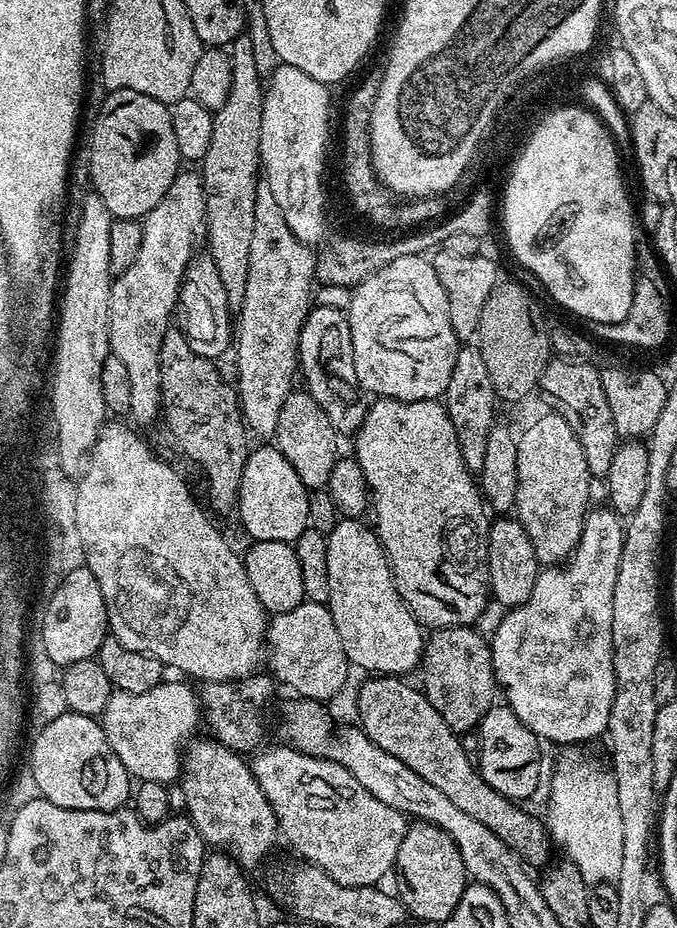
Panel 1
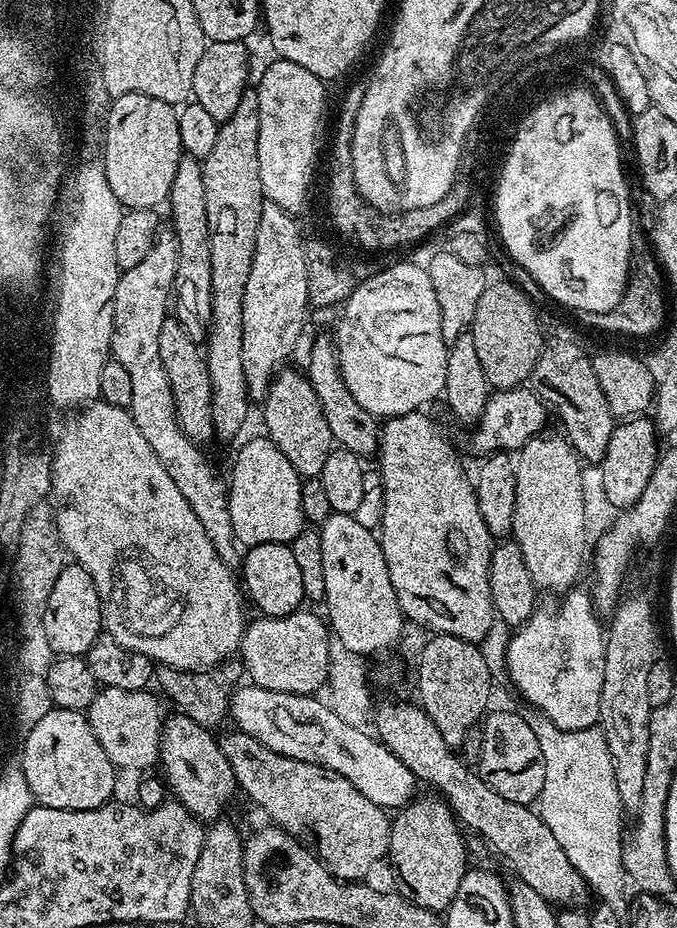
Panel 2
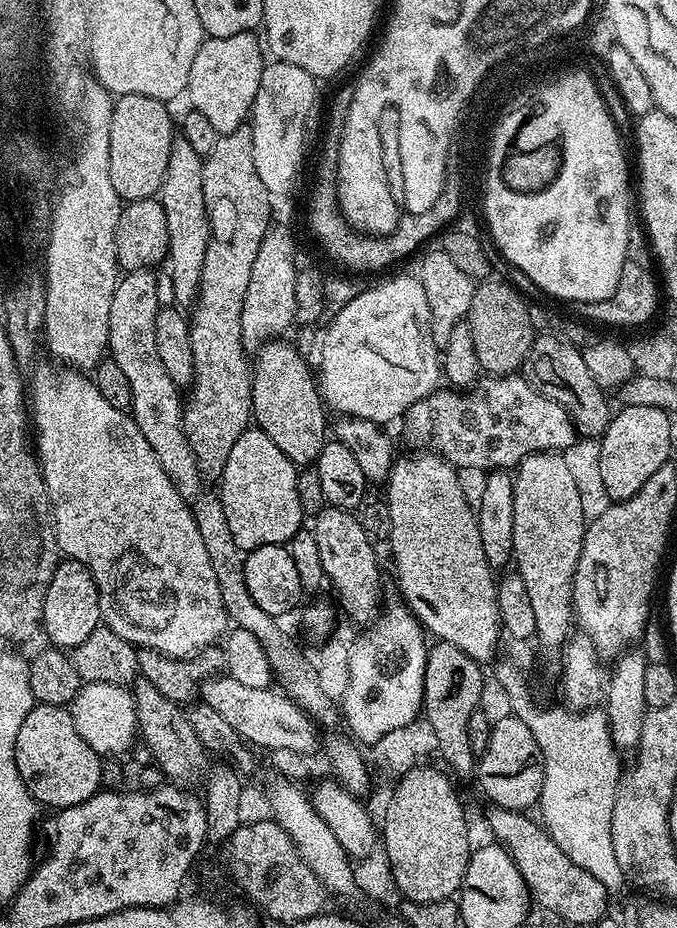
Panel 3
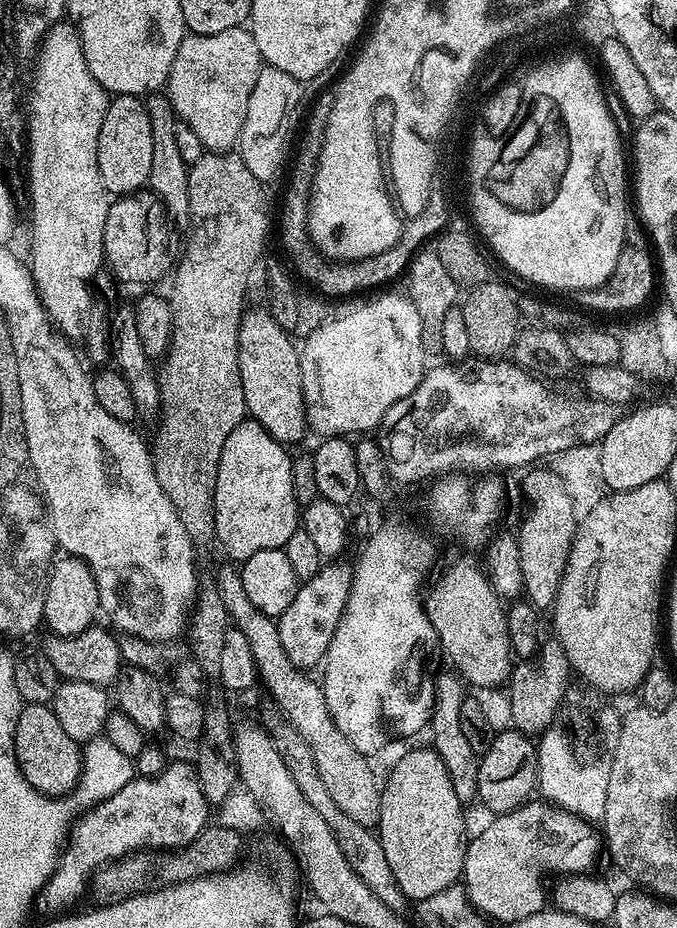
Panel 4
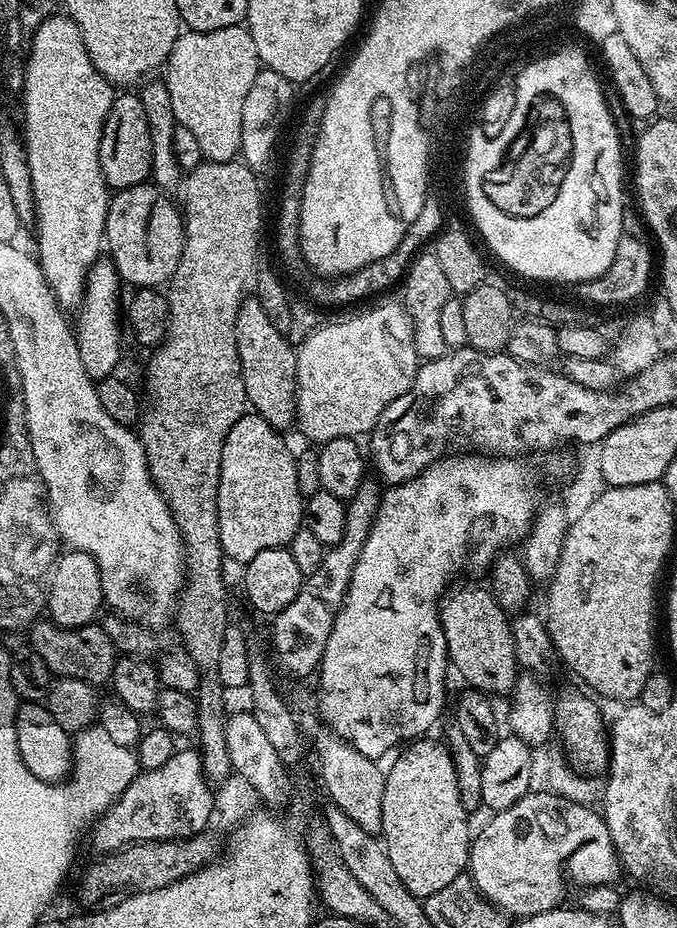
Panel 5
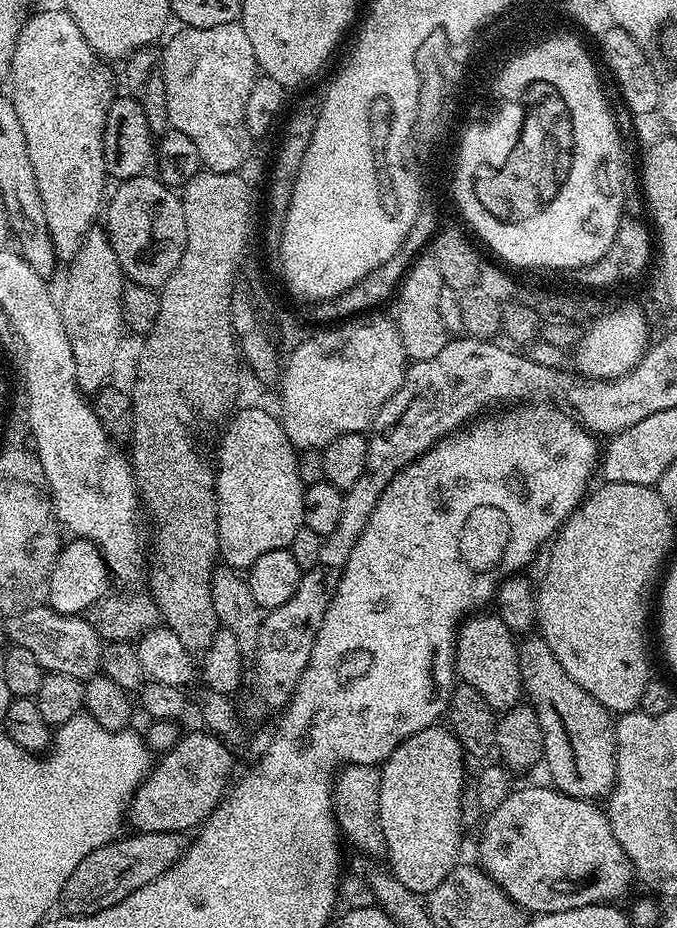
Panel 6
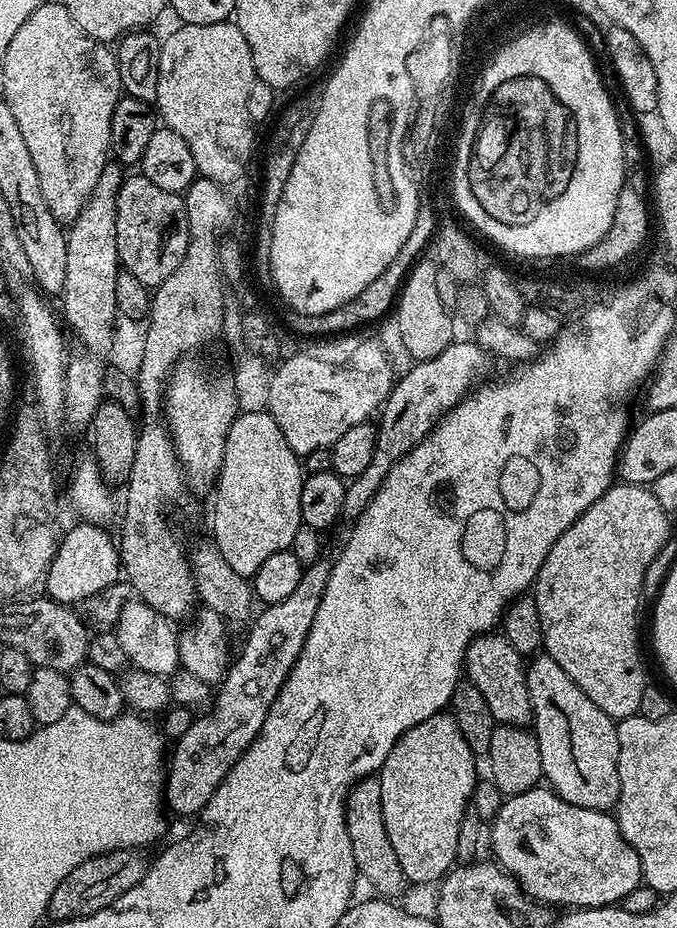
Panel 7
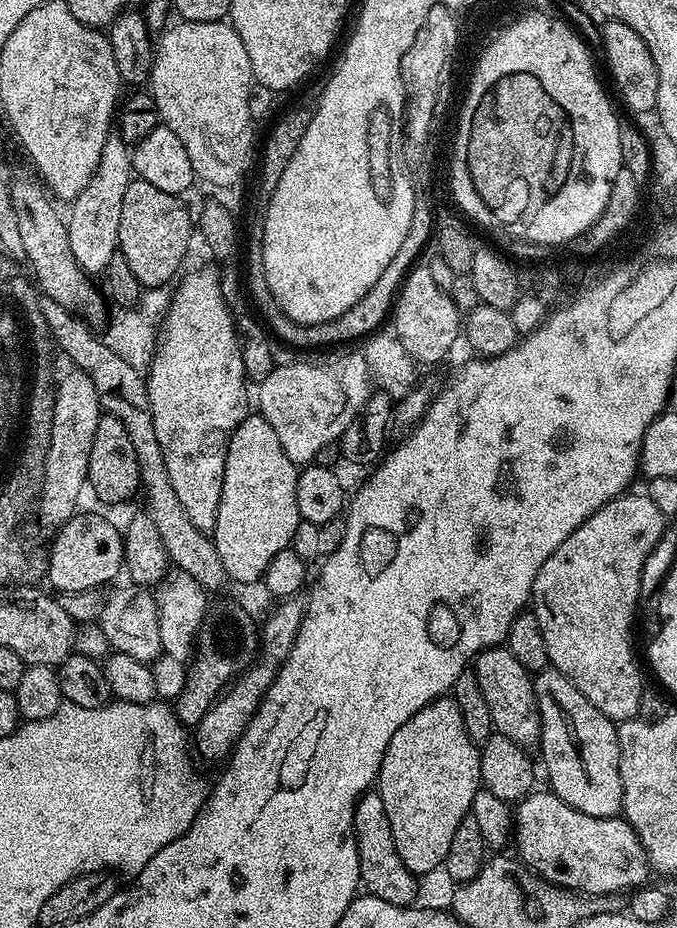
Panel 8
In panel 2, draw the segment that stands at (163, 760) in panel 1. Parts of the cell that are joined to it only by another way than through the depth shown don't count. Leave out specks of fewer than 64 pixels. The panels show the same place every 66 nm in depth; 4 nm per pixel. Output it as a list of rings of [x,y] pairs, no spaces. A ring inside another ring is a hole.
[[[101,687],[86,710],[88,721],[94,730],[94,738],[102,742],[106,758],[110,758],[117,769],[148,768],[159,761],[160,732],[164,728],[166,711],[160,705],[161,697],[151,696],[150,693],[148,690],[135,692]]]

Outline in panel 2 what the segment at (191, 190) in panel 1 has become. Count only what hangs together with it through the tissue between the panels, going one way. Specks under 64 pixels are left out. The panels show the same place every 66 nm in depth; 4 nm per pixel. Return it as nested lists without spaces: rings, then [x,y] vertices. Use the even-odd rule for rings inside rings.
[[[164,230],[157,235],[154,246],[150,246],[150,254],[138,262],[138,266],[130,266],[120,273],[118,290],[114,290],[111,302],[112,309],[112,351],[111,359],[122,362],[130,377],[134,398],[131,414],[134,426],[142,433],[142,438],[150,442],[150,450],[166,466],[166,474],[170,474],[178,490],[190,508],[202,522],[206,536],[214,542],[214,550],[218,550],[218,558],[229,566],[241,563],[242,552],[234,534],[234,526],[230,526],[230,506],[228,505],[228,486],[225,477],[219,476],[212,469],[210,461],[197,441],[192,440],[182,430],[180,419],[174,406],[174,394],[170,386],[170,378],[166,378],[166,366],[162,366],[162,357],[158,355],[158,334],[162,331],[162,322],[170,316],[170,297],[174,292],[176,267],[178,266],[178,246],[176,237],[171,231]]]

